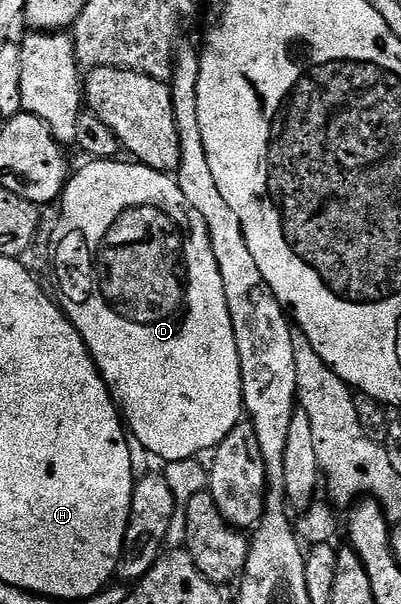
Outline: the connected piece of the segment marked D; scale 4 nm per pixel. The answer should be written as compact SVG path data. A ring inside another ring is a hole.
M132 160L120 161L85 161L85 166L77 174L75 171L69 177L68 185L65 186L59 199L60 243L56 246L56 278L60 281L61 298L58 298L58 305L72 321L72 327L82 336L86 348L100 369L100 375L104 377L108 391L116 401L127 429L142 440L142 444L149 450L153 459L161 458L161 463L167 464L215 451L216 447L222 444L222 440L226 440L226 436L230 436L233 428L245 417L240 353L230 320L222 272L218 260L214 258L212 240L208 235L206 220L202 220L202 212L198 212L189 204L179 181L171 173L155 170Z

